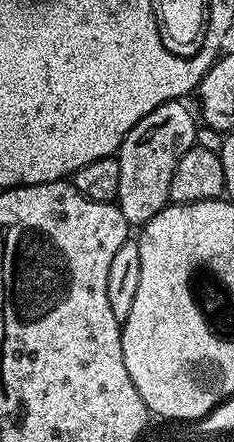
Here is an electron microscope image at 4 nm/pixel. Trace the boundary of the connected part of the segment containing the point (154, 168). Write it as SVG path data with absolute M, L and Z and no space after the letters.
M177 100L154 108L154 112L150 112L150 116L142 116L142 120L138 120L138 124L134 124L134 128L130 128L130 132L122 140L118 151L120 163L118 164L118 196L115 203L120 207L122 216L128 221L129 227L143 228L151 218L158 216L158 212L162 212L164 207L169 205L170 180L174 180L174 168L178 168L178 160L182 160L182 156L186 156L186 152L197 145L198 118L193 111L192 115L183 106L184 104L183 101Z

